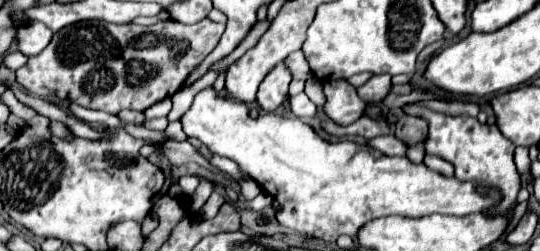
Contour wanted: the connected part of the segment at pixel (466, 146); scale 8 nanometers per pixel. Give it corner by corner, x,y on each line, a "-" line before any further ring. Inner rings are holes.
404,106
404,110
410,116
420,116
428,120
430,132
424,140
426,154
448,160
454,166
458,180
478,180
478,184
490,184
490,188
498,188
498,192
502,192
502,204
498,204
498,212
494,212
494,216
506,216
510,222
518,206
516,198
522,180
514,164
514,144
510,144
510,140
500,134
498,126
480,124
472,116
448,116
420,106

